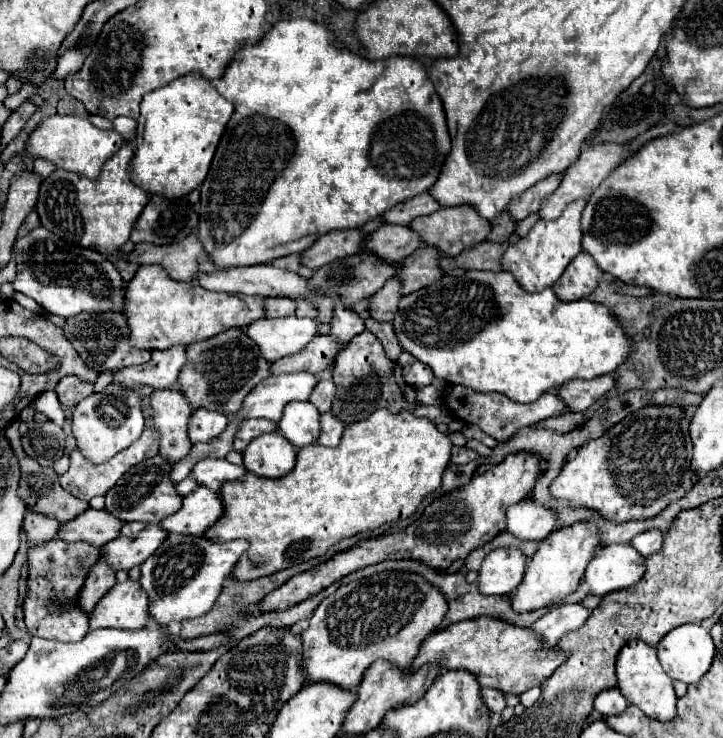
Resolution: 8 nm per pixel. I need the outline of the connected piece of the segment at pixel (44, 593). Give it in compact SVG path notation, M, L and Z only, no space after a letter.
M61 538L29 546L27 594L23 600L25 626L33 636L57 642L79 642L89 634L89 612L81 610L79 594L89 570L99 560L99 548L87 542L67 544Z

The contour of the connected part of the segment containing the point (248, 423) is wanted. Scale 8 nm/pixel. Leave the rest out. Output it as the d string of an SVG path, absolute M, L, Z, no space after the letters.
M265 418L243 420L243 426L239 426L239 434L235 436L233 448L235 448L237 452L243 452L245 446L247 446L253 438L257 438L257 436L261 436L261 434L265 434L265 432L279 432L279 426L277 426L275 422L271 422L271 420L265 420Z

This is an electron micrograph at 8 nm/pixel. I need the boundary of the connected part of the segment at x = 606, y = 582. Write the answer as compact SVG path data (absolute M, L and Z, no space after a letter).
M627 544L627 546L605 546L605 548L601 548L595 554L595 558L589 562L587 570L585 570L583 582L589 586L589 592L587 594L589 596L603 598L603 596L607 596L607 594L611 594L615 590L623 590L623 588L629 588L629 586L637 584L641 580L643 572L645 572L645 564L643 562L645 560L639 558L639 552L631 544Z

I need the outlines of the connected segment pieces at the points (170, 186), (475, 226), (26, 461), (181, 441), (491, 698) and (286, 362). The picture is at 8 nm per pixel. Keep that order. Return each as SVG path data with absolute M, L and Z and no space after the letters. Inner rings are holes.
M199 72L185 74L145 94L141 100L141 116L137 118L137 152L131 160L133 180L147 192L165 198L181 198L199 188L233 112L235 106L215 90L211 80L199 76Z
M461 204L461 206L451 206L451 208L441 208L429 216L421 216L421 218L415 218L409 228L413 228L421 240L429 246L437 246L443 254L447 256L455 256L455 254L461 254L463 250L469 250L473 248L475 244L483 242L491 230L491 224L489 220L481 218L479 212L469 206L469 204Z
M13 420L11 426L5 430L5 434L7 434L7 438L9 438L13 450L19 454L19 460L21 460L21 486L19 486L19 496L21 496L23 500L27 500L27 506L29 506L31 510L41 512L41 514L51 514L51 516L59 518L61 522L69 522L71 518L77 518L81 512L85 512L85 510L89 508L89 502L83 502L83 500L75 498L73 494L69 494L67 490L63 490L63 488L59 486L59 482L55 482L55 476L53 476L55 472L53 472L53 468L43 468L43 466L39 466L33 458L27 458L27 456L23 454L21 442L19 442L19 430L17 430L17 428L19 428L19 420ZM47 478L51 478L51 484L49 484L49 486L47 486Z
M157 390L151 394L155 426L161 432L161 456L177 462L191 452L187 424L193 408L181 390Z
M481 690L481 696L483 696L483 702L489 708L489 712L501 712L505 708L503 692L497 692L497 690Z
M321 334L307 346L307 350L301 350L299 354L291 354L287 358L281 358L273 362L273 374L283 374L283 372L295 372L295 370L311 370L313 374L323 372L327 366L335 362L335 356L339 350L343 350L343 342L335 340L329 334Z

